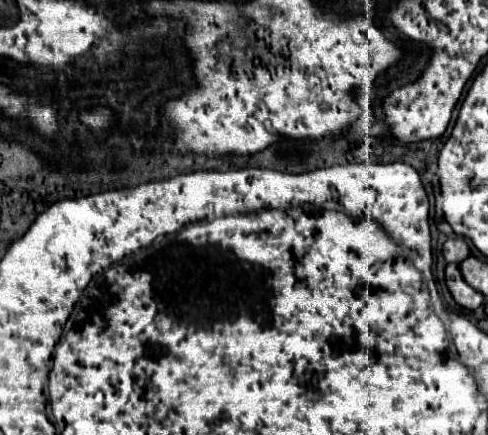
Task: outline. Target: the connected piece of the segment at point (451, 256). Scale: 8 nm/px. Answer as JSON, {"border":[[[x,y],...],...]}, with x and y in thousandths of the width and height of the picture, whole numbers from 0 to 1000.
{"border":[[[934,545],[934,549],[918,549],[910,559],[906,586],[910,586],[914,605],[943,605],[963,586],[963,572],[947,545]]]}

